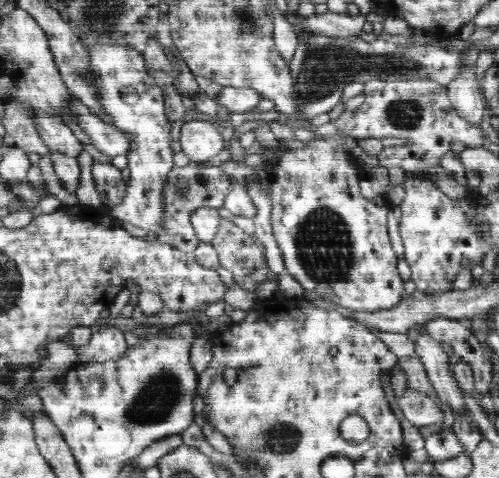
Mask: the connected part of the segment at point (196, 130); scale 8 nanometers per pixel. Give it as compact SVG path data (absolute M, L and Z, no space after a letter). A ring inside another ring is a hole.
M187 121L180 131L181 151L191 163L206 163L215 159L225 146L221 130L215 121Z

